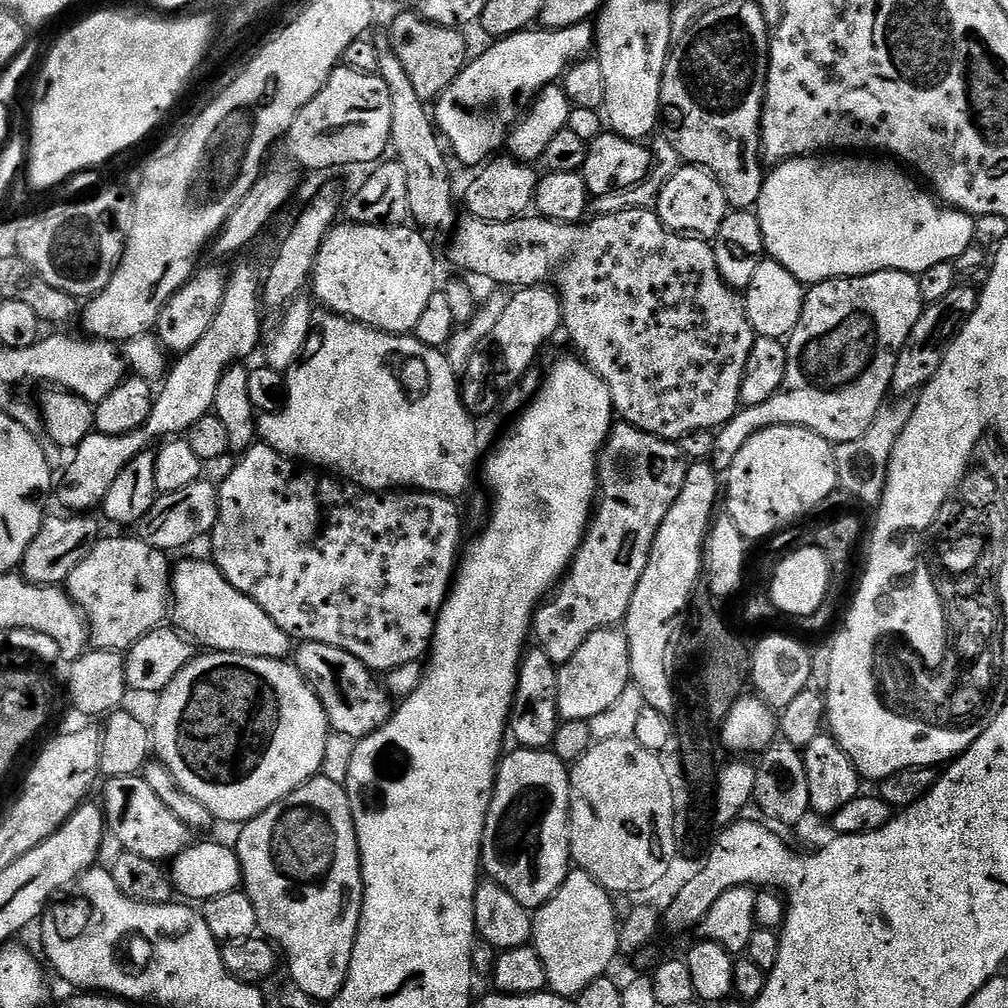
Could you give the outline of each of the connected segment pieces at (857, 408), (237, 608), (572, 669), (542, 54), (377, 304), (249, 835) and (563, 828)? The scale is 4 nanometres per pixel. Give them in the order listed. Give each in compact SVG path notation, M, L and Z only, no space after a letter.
M871 272L865 276L845 276L811 285L804 297L802 318L798 318L798 326L794 326L786 338L788 357L780 389L758 406L741 407L734 418L730 418L730 422L719 428L710 457L714 471L718 474L727 473L744 443L754 438L754 434L774 426L789 424L805 428L833 445L862 438L862 434L870 430L881 408L885 407L884 395L887 397L892 387L898 354L910 338L910 330L914 330L925 307L920 281L910 272Z
M211 559L184 560L180 565L177 563L172 570L172 595L174 597L174 616L176 612L175 627L183 635L195 641L197 645L205 644L203 646L205 649L213 652L241 652L247 656L270 658L271 660L285 659L293 651L293 641L285 632L278 630L278 626L274 626L270 614L266 614L266 610L262 610L262 606L258 606L258 602L246 598L246 594L234 590L234 586L230 586L230 582L226 582L226 578Z
M603 628L601 632L590 634L590 638L578 646L578 654L574 654L574 658L559 669L558 675L560 689L556 695L556 705L561 721L592 720L594 714L602 714L602 710L614 706L614 701L632 679L628 637L616 628Z
M588 22L575 24L569 28L536 31L519 32L489 43L492 45L477 60L476 57L469 59L464 69L458 74L458 78L454 78L454 82L436 97L434 101L435 128L450 145L451 155L453 157L456 155L462 163L480 166L489 158L495 157L505 147L506 137L521 119L522 110L527 109L535 101L541 90L555 85L571 65L587 57L594 48L594 28Z
M340 222L329 228L316 250L315 260L312 261L310 292L324 303L321 305L327 311L338 316L347 316L349 320L367 324L380 332L411 333L430 296L438 290L438 284L436 256L428 245L429 237L415 227L408 227Z
M317 774L282 798L282 802L274 802L274 806L247 821L239 832L234 851L244 875L242 890L254 902L254 910L258 910L259 931L278 945L283 959L288 959L291 983L306 990L310 998L331 1002L348 977L358 926L364 915L360 847L347 787Z
M513 747L513 752L509 751L500 761L500 767L496 769L496 784L492 787L492 801L488 807L488 817L484 827L484 843L482 845L482 868L491 879L497 884L501 884L522 906L529 910L540 908L547 902L553 894L562 886L562 882L568 877L570 869L573 867L572 851L570 850L570 768L569 765L563 764L551 750L543 748L521 748Z

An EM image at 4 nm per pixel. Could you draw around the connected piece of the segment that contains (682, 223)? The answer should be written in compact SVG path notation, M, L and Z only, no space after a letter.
M680 166L676 170L677 172L664 185L659 185L654 201L656 217L671 232L715 238L718 234L718 226L722 226L730 211L722 186L718 186L716 179L705 168Z

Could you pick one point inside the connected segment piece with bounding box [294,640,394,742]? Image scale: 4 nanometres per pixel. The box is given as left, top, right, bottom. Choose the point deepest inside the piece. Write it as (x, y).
(355, 706)

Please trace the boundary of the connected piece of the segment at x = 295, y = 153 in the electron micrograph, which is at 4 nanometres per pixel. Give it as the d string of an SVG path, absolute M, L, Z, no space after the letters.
M337 66L322 90L296 113L282 140L290 159L316 172L347 164L375 165L385 159L391 143L390 90L386 82L378 74L362 74L343 66Z

